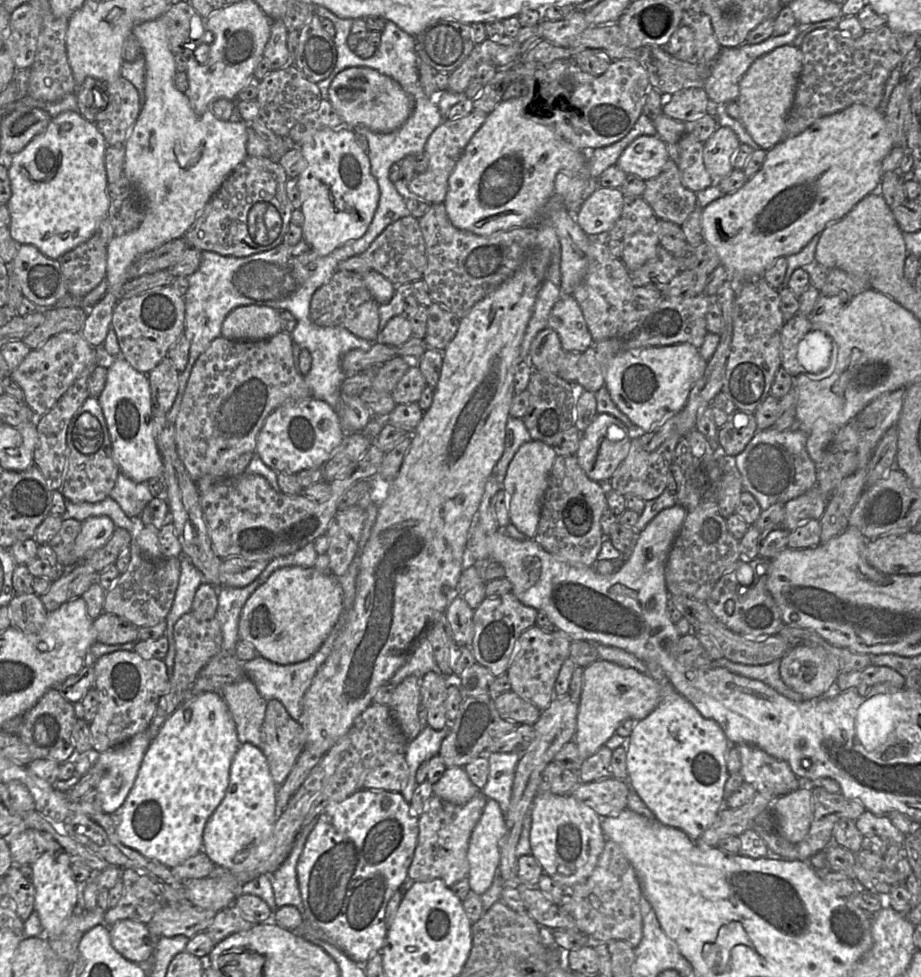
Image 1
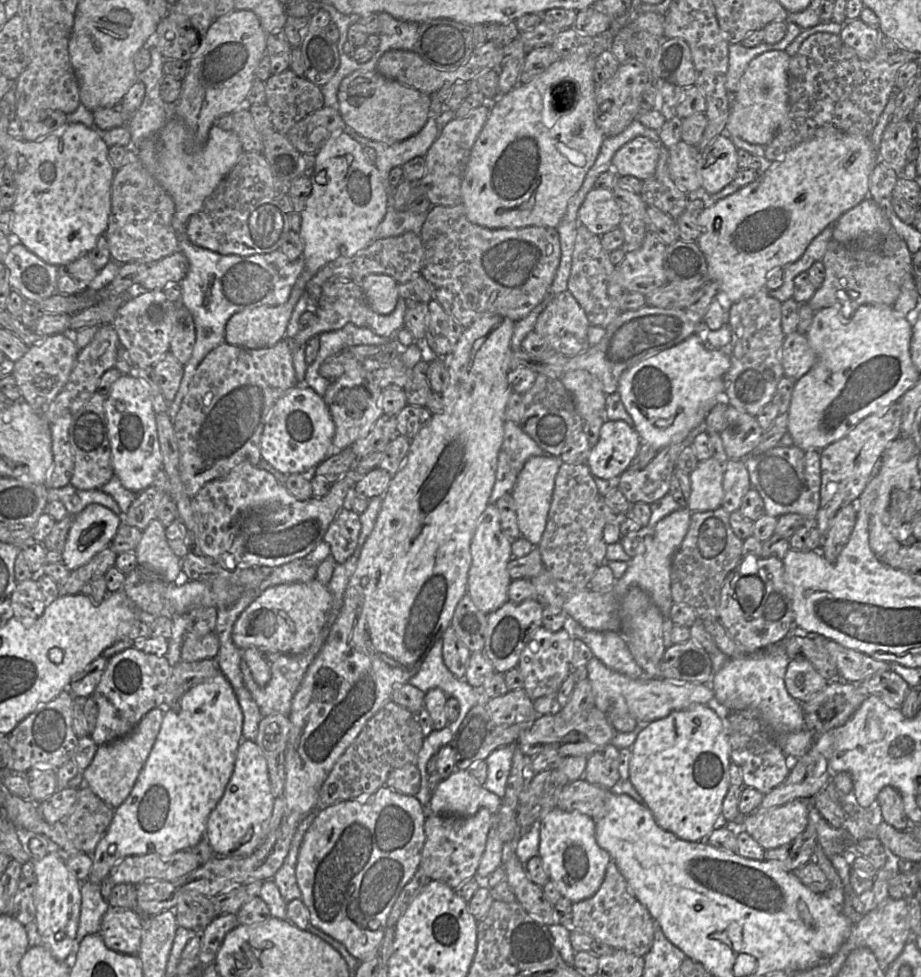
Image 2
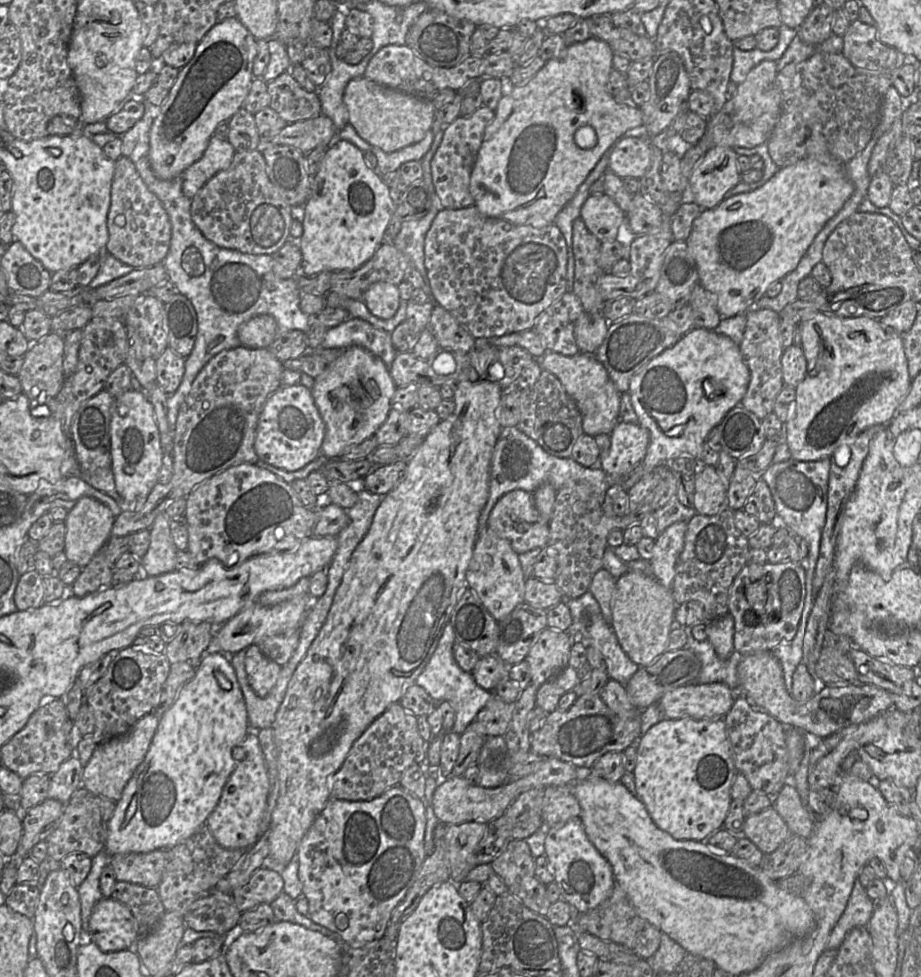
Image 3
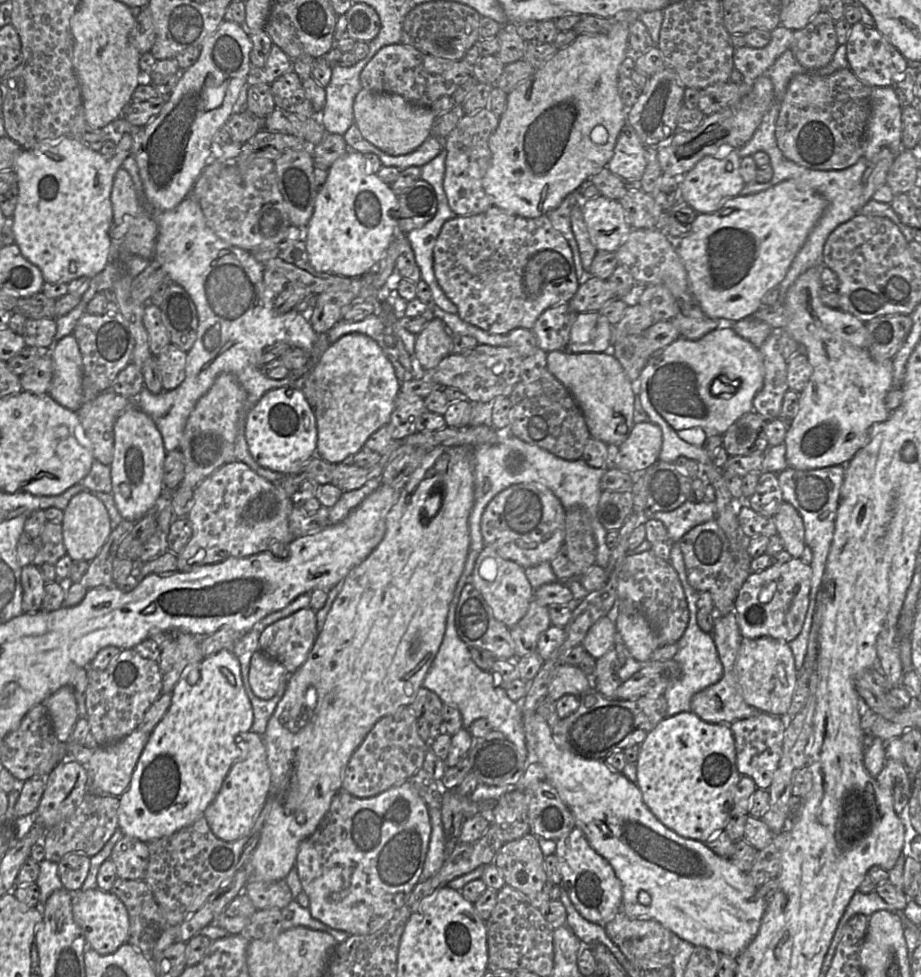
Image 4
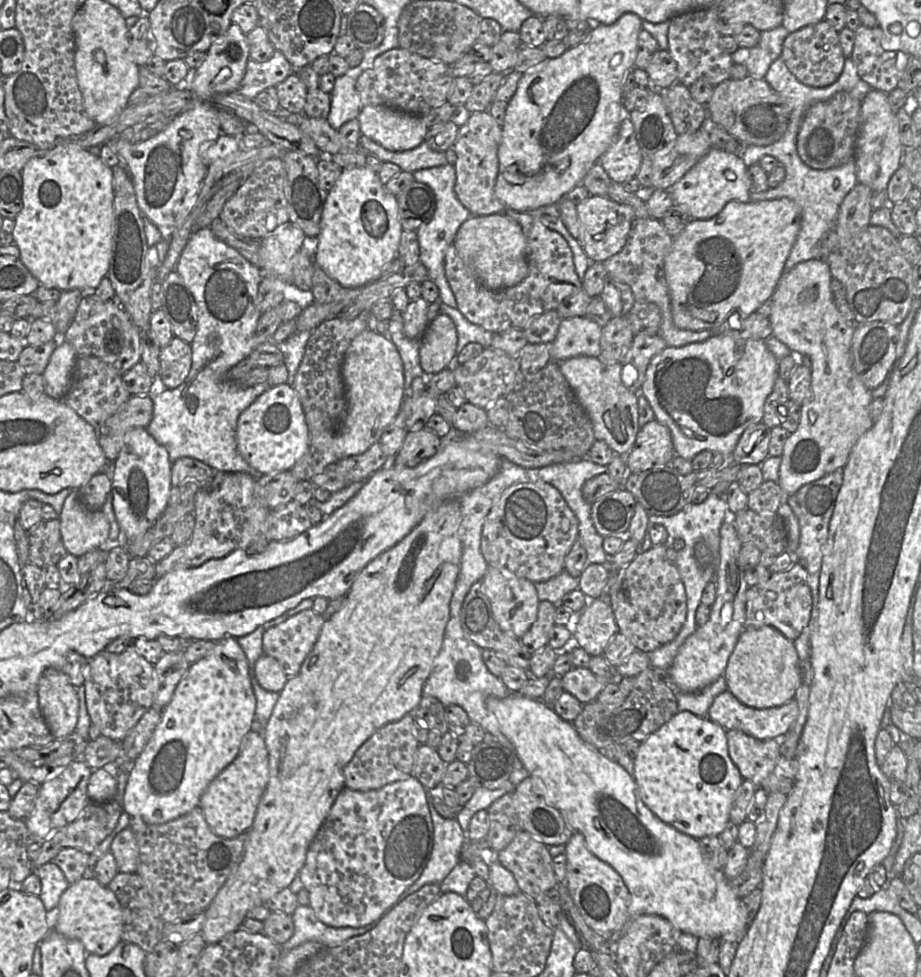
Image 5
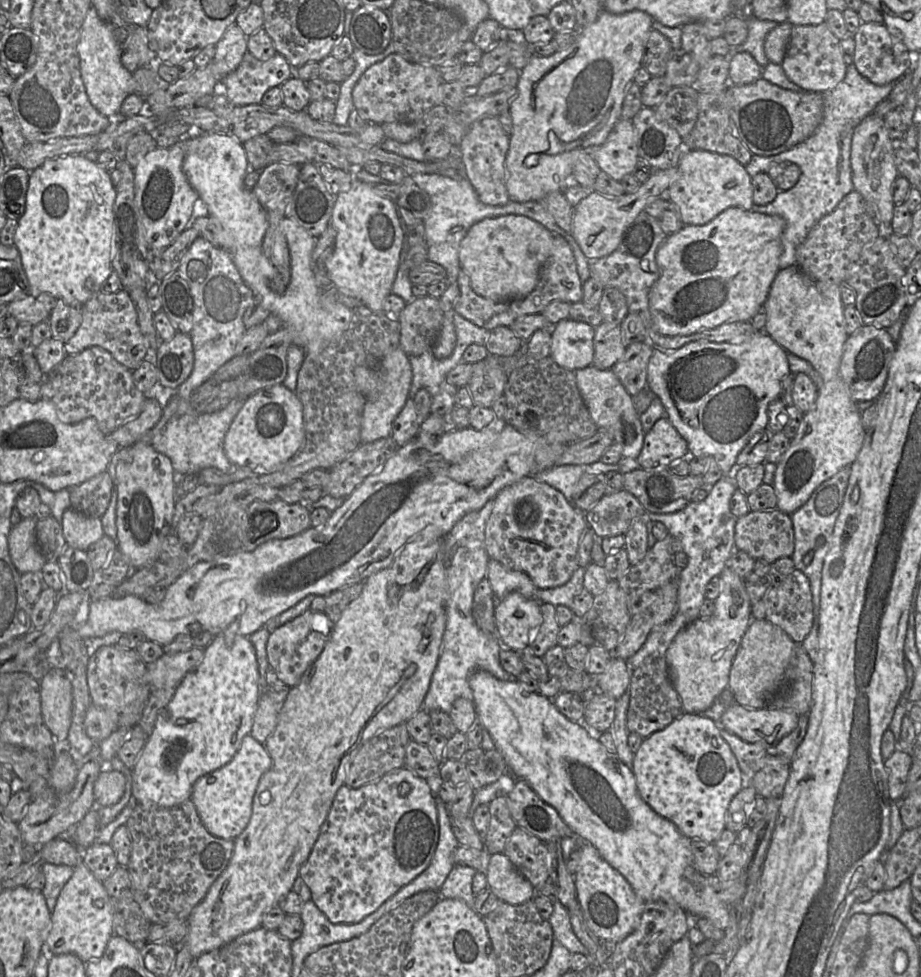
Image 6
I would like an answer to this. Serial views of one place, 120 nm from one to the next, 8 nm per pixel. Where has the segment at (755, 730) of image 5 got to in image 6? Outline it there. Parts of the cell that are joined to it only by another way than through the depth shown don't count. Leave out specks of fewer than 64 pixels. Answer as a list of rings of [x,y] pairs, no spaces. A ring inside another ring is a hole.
[[[733,703],[725,709],[719,724],[743,741],[761,743],[768,750],[796,728],[798,715],[772,707],[749,709]]]

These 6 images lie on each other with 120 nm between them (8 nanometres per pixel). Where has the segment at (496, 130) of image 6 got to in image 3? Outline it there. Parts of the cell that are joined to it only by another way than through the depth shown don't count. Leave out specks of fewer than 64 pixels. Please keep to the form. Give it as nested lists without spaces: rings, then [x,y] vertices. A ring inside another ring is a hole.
[[[481,106],[469,116],[457,117],[445,129],[441,143],[431,160],[434,189],[445,209],[456,210],[474,204],[469,192],[470,175],[483,140],[484,130],[493,118],[494,111]]]

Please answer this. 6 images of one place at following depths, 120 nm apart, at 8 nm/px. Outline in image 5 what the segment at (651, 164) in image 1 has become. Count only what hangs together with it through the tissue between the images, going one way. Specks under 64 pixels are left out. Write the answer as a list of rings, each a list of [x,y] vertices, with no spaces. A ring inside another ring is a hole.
[[[628,116],[620,123],[616,139],[599,158],[612,182],[622,184],[636,177],[643,154],[637,142],[634,125]]]

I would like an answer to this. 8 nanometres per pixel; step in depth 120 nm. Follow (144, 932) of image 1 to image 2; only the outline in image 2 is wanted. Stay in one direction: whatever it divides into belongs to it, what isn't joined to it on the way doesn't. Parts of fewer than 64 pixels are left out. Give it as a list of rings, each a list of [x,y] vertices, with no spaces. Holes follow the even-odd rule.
[[[109,907],[99,934],[105,945],[118,953],[137,955],[141,947],[143,916],[121,907]]]

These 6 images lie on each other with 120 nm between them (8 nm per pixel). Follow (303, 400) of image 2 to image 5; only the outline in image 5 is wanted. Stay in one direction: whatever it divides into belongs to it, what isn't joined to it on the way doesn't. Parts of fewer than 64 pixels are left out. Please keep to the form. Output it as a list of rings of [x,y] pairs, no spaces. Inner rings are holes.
[[[284,383],[263,392],[240,414],[236,441],[241,456],[262,475],[291,470],[309,447],[308,426],[295,389]]]

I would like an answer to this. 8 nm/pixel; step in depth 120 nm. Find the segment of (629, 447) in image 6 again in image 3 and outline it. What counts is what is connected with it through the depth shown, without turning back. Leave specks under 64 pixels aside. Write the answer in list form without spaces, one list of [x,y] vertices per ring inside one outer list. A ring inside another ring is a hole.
[[[546,351],[541,358],[536,359],[540,360],[542,369],[553,373],[560,380],[568,395],[576,403],[582,416],[584,433],[592,437],[598,434],[610,435],[620,421],[621,393],[594,354],[579,352],[575,356],[564,356],[553,351]]]

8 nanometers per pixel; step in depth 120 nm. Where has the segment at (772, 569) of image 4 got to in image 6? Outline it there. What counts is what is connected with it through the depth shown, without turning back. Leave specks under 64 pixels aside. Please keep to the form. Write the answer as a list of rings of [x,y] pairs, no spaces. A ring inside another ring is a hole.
[[[794,569],[783,581],[772,585],[764,596],[751,606],[753,619],[766,620],[780,627],[796,644],[801,644],[813,625],[813,602],[809,579]]]

